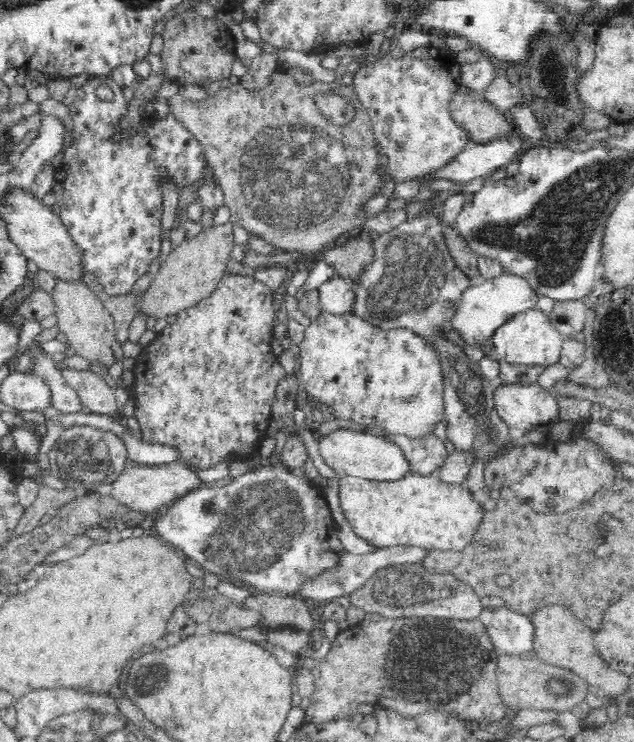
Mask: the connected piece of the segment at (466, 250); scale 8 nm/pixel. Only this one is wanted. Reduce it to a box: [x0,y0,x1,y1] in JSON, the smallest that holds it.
[443,221,479,278]

